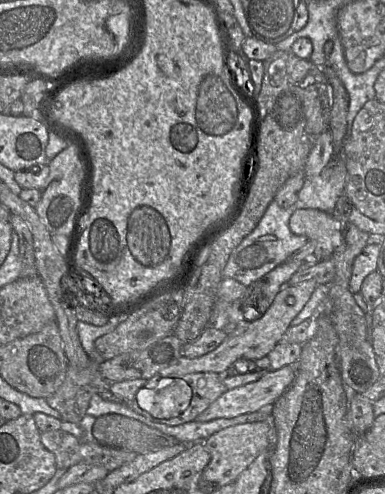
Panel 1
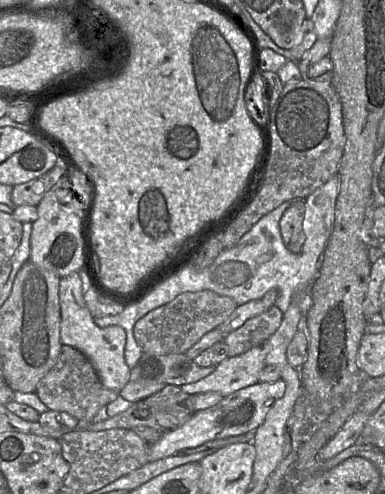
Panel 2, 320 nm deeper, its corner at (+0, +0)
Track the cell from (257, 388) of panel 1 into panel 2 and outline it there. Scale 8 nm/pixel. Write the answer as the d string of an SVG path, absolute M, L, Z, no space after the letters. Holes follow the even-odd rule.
M281 379L271 383L259 381L223 397L215 406L193 413L190 420L181 427L163 433L162 437L150 446L148 462L176 455L183 449L197 447L208 441L254 432L263 424L274 402L283 397L285 390L286 383Z

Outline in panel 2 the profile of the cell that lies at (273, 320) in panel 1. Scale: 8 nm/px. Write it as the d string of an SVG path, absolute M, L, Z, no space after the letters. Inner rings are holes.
M264 345L253 347L243 354L227 357L205 378L180 388L188 395L213 391L228 396L259 382L259 374L266 365L265 358Z

